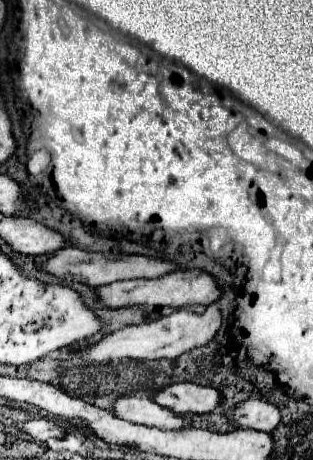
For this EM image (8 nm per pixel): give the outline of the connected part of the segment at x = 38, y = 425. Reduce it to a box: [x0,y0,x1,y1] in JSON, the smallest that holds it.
[22,419,68,441]

